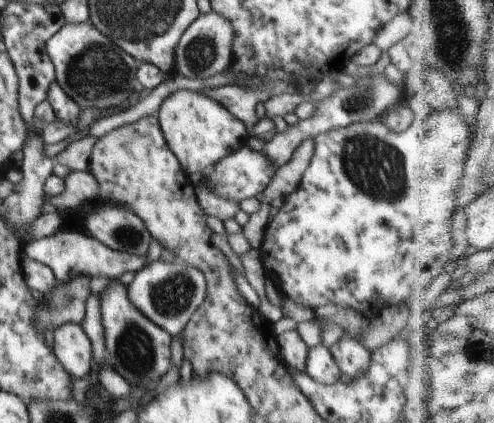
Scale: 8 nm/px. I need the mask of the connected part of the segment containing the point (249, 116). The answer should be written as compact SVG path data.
M224 85L216 88L208 87L202 94L218 101L230 114L240 119L250 130L257 123L256 104L262 102L262 92L246 89L238 85Z

